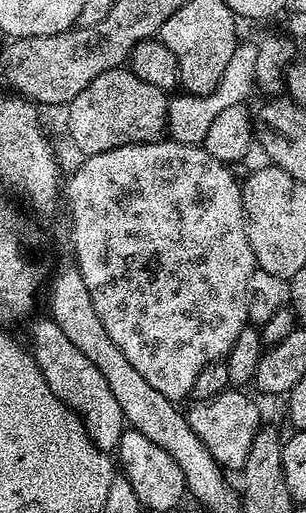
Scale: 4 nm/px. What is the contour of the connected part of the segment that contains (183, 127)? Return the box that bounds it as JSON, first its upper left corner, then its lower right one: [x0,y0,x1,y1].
[167,18,267,145]

